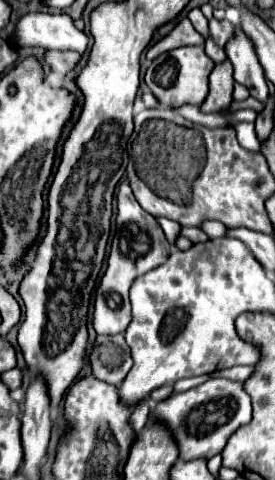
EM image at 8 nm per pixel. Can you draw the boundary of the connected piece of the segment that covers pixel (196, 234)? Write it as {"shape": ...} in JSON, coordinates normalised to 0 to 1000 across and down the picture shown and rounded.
{"shape":[[[665,473],[655,490],[687,496],[702,508],[738,506],[756,500],[756,492],[731,479],[731,475]]]}

